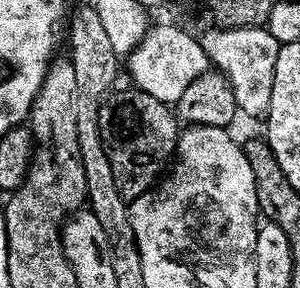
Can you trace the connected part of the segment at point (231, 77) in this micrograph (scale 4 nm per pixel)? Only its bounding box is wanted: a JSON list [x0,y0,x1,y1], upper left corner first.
[199,27,281,117]

